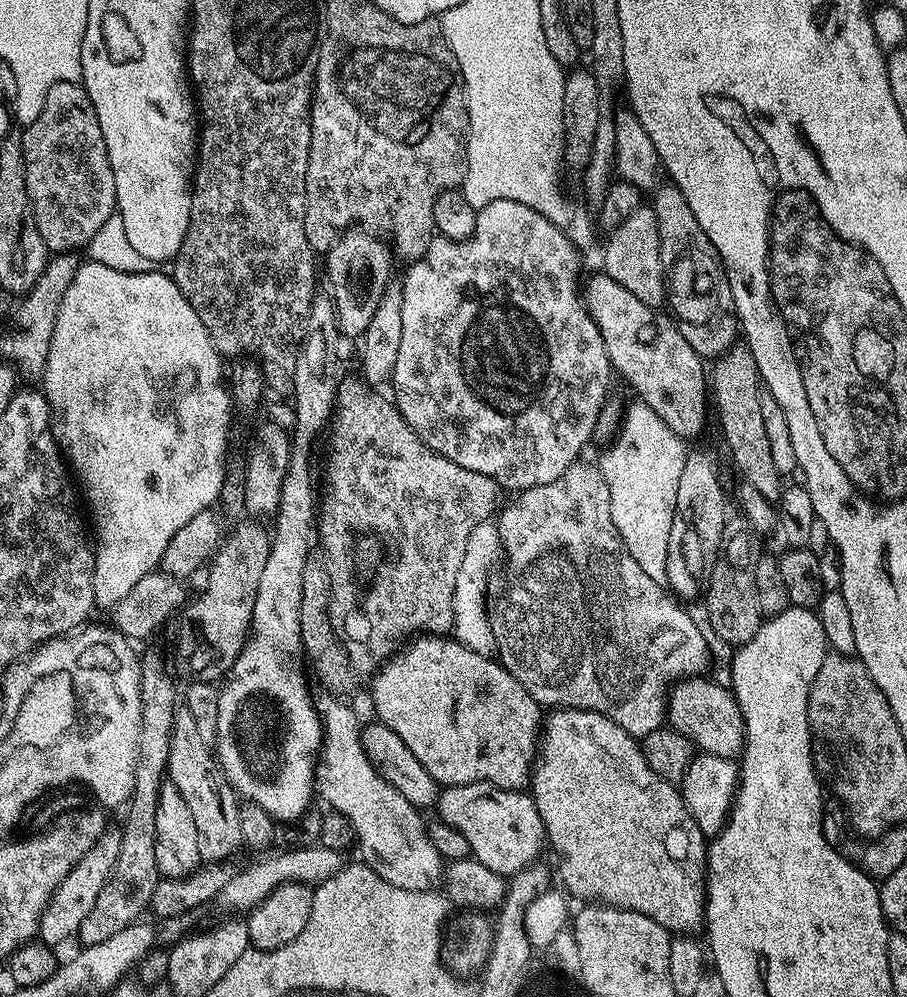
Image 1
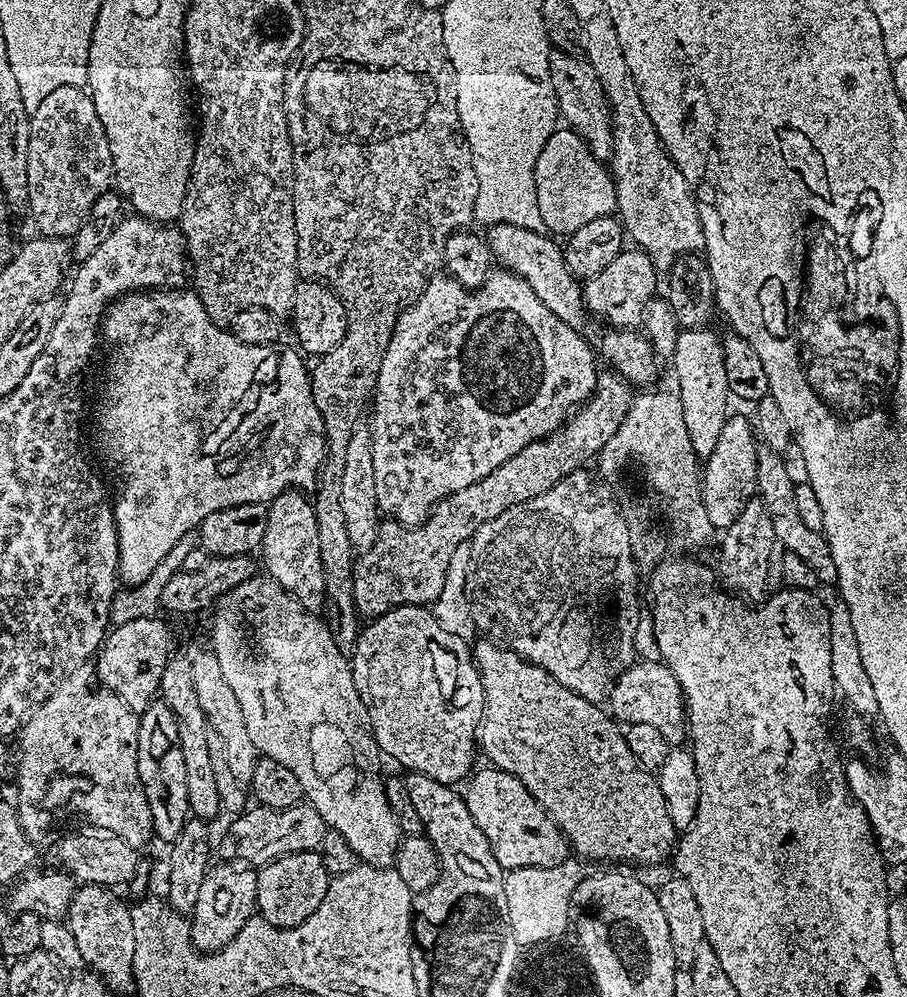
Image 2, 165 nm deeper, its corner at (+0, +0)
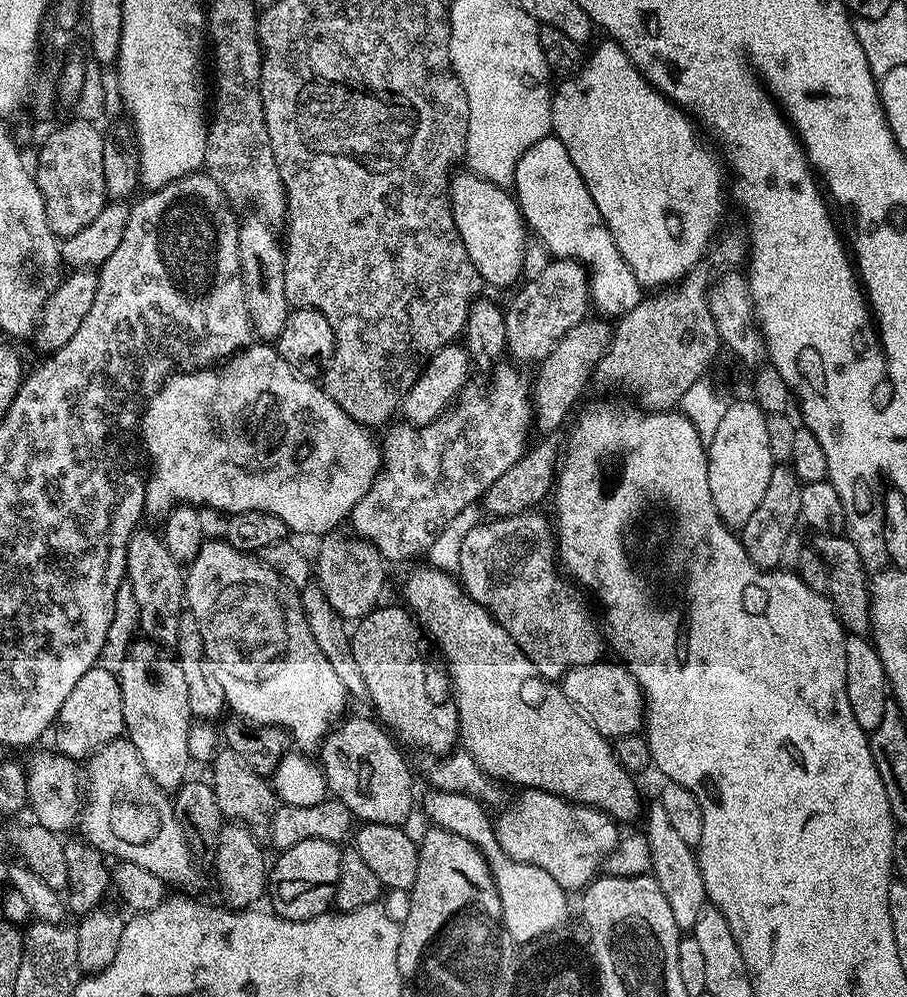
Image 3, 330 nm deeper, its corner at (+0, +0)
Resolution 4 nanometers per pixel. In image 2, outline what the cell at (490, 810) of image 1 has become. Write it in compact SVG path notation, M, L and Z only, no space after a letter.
M491 766L478 772L467 781L468 789L463 789L462 795L474 822L478 822L478 830L486 834L494 858L505 870L553 868L569 859L568 840L518 777Z

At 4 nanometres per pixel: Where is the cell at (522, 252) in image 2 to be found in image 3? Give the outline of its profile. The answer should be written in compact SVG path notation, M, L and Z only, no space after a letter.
M471 170L457 171L450 181L450 203L454 226L485 285L508 288L524 271L526 225L520 206L505 187L477 176Z

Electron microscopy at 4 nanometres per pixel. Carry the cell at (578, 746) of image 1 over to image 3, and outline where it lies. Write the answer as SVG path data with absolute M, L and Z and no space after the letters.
M440 568L414 569L404 580L404 600L423 631L436 639L444 655L450 691L460 719L459 743L487 776L505 785L520 784L521 789L537 788L573 804L588 804L617 822L632 820L636 815L637 819L641 815L640 792L632 781L635 780L633 773L627 772L618 762L609 737L598 734L598 730L590 726L586 717L566 698L559 683L540 675L514 638L506 634L503 626L484 607L470 598L453 573L451 576Z

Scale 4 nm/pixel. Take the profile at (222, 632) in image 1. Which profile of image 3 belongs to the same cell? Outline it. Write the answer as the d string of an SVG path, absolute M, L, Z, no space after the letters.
M103 666L86 670L82 678L78 678L78 686L70 690L66 702L62 702L62 710L54 725L56 732L55 751L62 756L69 756L74 761L84 762L112 740L125 735L124 706L120 677Z

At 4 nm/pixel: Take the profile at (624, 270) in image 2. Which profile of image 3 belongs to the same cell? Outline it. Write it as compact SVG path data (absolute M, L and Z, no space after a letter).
M593 318L585 319L583 323L574 326L554 346L552 353L540 361L535 369L534 385L532 389L532 403L534 405L534 424L538 429L552 434L552 431L568 416L568 411L576 404L576 399L584 392L588 379L593 379L596 366L603 358L610 343L610 328L599 324Z

